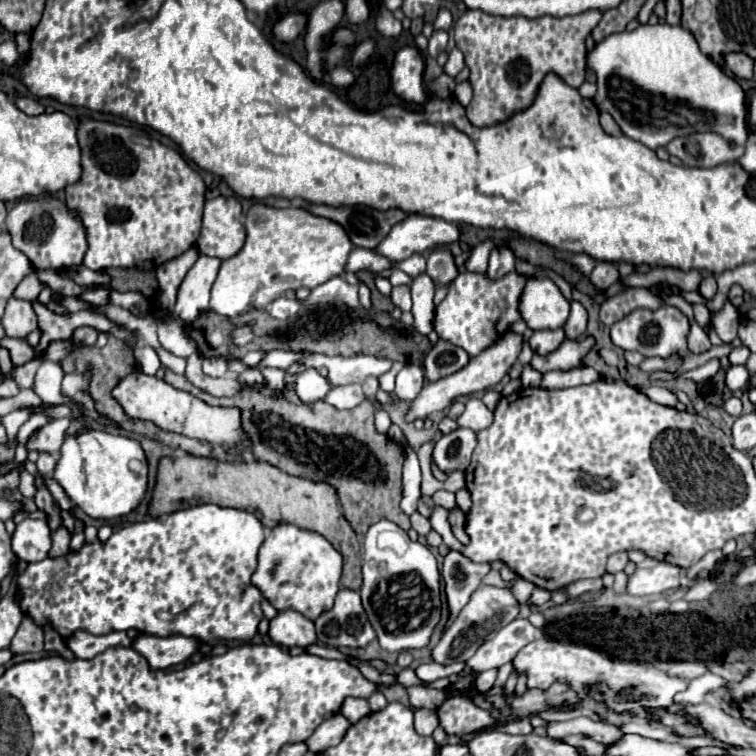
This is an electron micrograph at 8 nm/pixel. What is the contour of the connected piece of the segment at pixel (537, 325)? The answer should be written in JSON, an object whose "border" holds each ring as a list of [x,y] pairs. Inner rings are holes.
{"border":[[[532,278],[520,298],[520,312],[532,330],[562,328],[570,316],[570,302],[552,280]]]}

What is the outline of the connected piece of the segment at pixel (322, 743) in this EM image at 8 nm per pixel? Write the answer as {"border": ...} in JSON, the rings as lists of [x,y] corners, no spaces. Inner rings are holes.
{"border":[[[334,714],[332,718],[324,720],[316,732],[306,740],[308,744],[308,750],[314,752],[314,754],[320,754],[324,752],[326,748],[332,748],[336,744],[340,744],[340,740],[344,738],[346,730],[350,728],[352,724],[342,716],[342,714]]]}

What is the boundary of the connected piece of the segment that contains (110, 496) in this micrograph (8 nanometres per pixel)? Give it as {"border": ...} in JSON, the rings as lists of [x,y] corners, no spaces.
{"border":[[[84,430],[76,436],[68,436],[52,476],[88,516],[112,520],[130,514],[144,500],[148,490],[148,458],[142,446],[132,438],[104,430]]]}

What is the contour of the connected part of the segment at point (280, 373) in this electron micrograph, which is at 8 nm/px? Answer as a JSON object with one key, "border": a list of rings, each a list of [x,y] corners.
{"border":[[[264,368],[262,370],[264,385],[271,390],[281,392],[285,386],[285,371],[277,368]]]}

